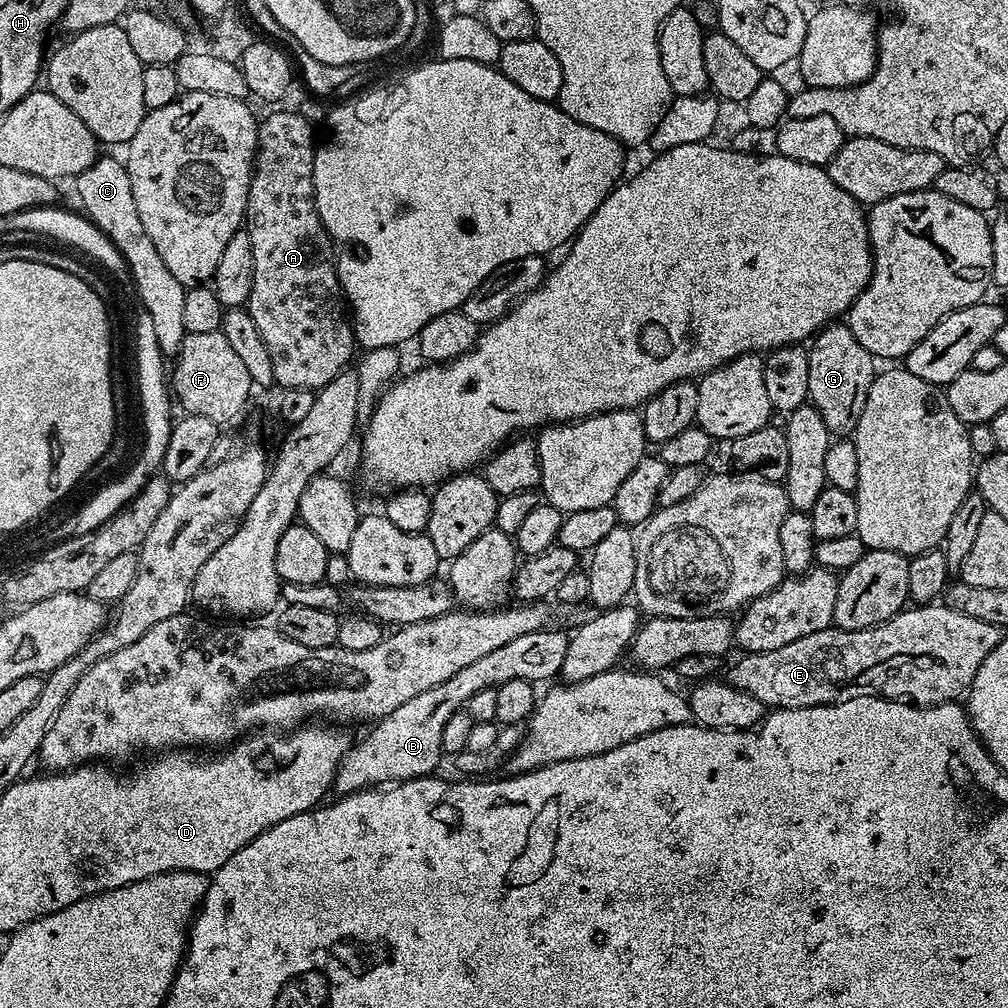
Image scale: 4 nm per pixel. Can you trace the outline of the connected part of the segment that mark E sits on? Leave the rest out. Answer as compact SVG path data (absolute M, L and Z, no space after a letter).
M943 602L908 606L905 607L904 611L891 616L886 622L866 630L842 630L833 626L826 630L818 630L818 634L806 634L806 638L798 638L798 642L790 642L786 646L780 647L779 650L744 652L737 664L729 663L727 665L726 683L754 698L758 698L758 702L762 702L772 710L837 704L838 702L850 702L850 698L866 698L867 696L881 696L887 700L900 700L904 704L917 704L920 708L929 708L930 706L959 701L967 693L974 682L974 674L978 674L978 666L982 666L982 662L986 662L986 654L990 654L990 650L994 650L994 646L998 646L1001 635L1002 630L998 626L994 626L990 622L982 622L978 618L970 618L966 614L958 614L958 610L950 610Z

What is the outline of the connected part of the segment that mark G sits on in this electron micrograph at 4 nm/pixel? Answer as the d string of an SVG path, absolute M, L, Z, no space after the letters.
M833 322L816 333L814 343L808 348L808 361L808 398L812 407L820 411L822 422L826 422L833 437L851 437L858 426L858 418L862 418L866 394L870 394L870 386L878 374L877 361L860 345L858 338L854 338L854 334L844 322Z

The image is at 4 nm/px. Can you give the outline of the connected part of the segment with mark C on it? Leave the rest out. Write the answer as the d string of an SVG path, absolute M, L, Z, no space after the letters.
M101 155L86 170L82 170L80 176L75 177L74 184L76 184L76 196L80 199L81 206L84 207L80 207L83 215L95 223L102 234L112 240L128 264L131 283L136 283L136 292L140 295L141 302L144 303L141 304L143 311L148 312L154 321L154 334L158 337L158 346L164 352L165 357L175 357L185 333L182 326L182 313L186 288L178 282L178 278L174 278L174 274L170 274L170 270L166 270L166 262L162 262L158 250L154 250L154 242L150 242L150 234L146 234L146 226L142 226L142 218L138 218L138 206L134 203L134 194L130 190L130 174L127 167L121 161L119 164L112 156Z

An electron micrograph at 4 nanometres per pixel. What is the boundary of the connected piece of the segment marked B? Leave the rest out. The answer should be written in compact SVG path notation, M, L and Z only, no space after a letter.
M545 630L534 634L522 634L506 646L498 646L491 654L478 658L470 666L458 670L454 678L422 690L422 694L410 698L394 714L386 714L375 721L372 728L361 740L357 739L336 771L335 791L340 796L349 796L351 792L363 792L365 788L387 786L401 780L412 780L415 776L430 776L437 771L436 767L442 758L442 732L450 716L467 705L468 699L483 688L496 688L511 679L548 680L560 676L562 662L566 658L566 646L569 633Z

